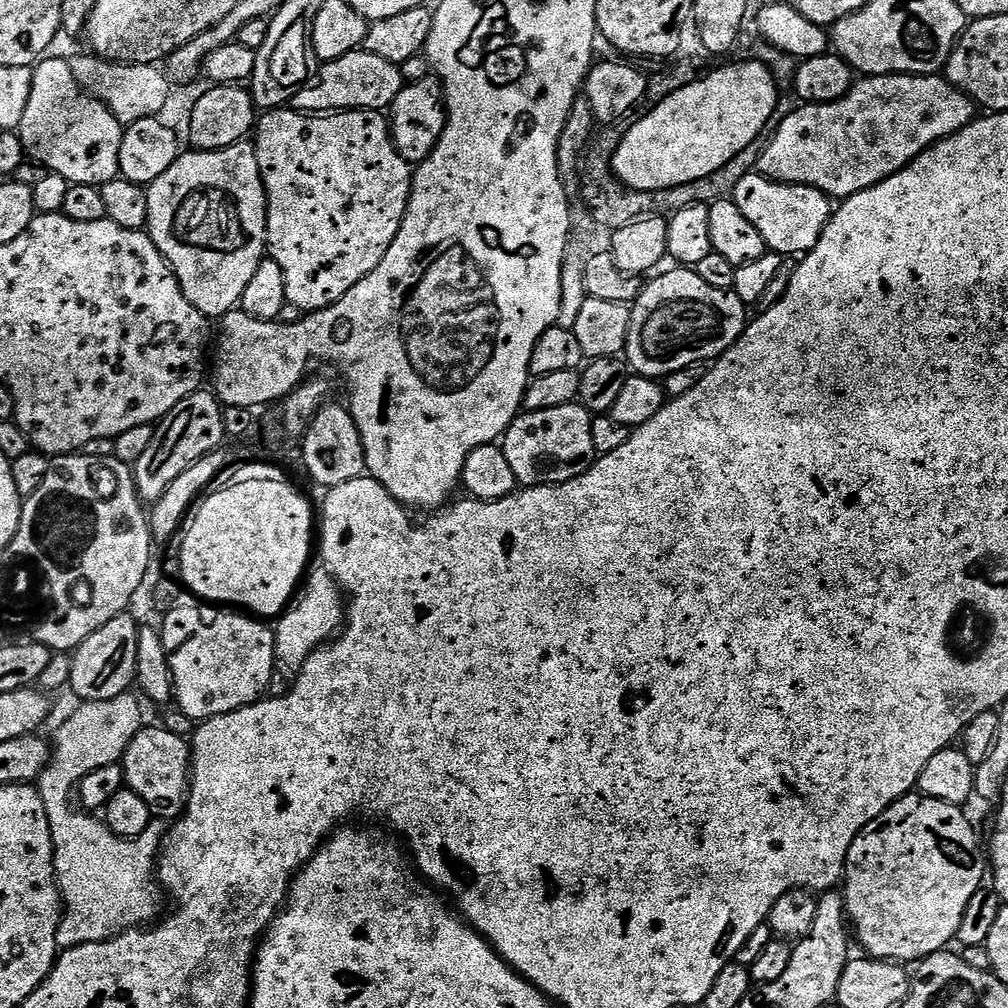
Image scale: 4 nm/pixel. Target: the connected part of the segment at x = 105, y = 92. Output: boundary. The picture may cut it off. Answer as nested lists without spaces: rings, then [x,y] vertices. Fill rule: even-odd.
[[[120,58],[100,59],[104,60],[96,60],[89,66],[88,76],[96,83],[96,88],[94,87],[95,93],[100,96],[104,104],[112,111],[119,124],[127,126],[134,122],[142,122],[142,118],[159,117],[161,115],[160,111],[167,106],[168,99],[172,96],[172,88],[174,89],[173,81],[163,67],[155,68],[152,65],[155,63],[152,62],[125,62]]]

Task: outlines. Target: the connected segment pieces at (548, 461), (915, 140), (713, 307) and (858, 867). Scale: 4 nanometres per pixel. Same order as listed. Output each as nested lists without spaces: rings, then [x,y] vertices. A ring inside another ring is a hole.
[[[578,402],[551,410],[525,411],[516,417],[502,437],[506,460],[513,467],[517,485],[561,484],[581,476],[597,457],[593,415]]]
[[[943,75],[934,76],[869,76],[853,83],[852,89],[840,100],[826,102],[825,104],[804,104],[796,106],[792,113],[781,122],[775,125],[776,133],[772,136],[772,141],[761,151],[758,156],[758,171],[761,176],[766,176],[770,180],[777,180],[779,184],[805,184],[811,188],[822,190],[829,198],[847,198],[890,178],[895,172],[900,172],[907,164],[915,160],[932,145],[940,140],[945,140],[948,136],[953,136],[958,130],[962,130],[967,124],[977,119],[978,108],[974,101],[964,93],[963,88],[955,88]]]
[[[676,266],[673,269],[673,272],[661,271],[661,276],[649,284],[647,281],[640,289],[640,297],[631,305],[626,359],[629,369],[637,376],[663,378],[686,366],[715,361],[730,346],[734,346],[750,323],[749,309],[736,292],[709,286],[707,282],[702,282],[702,278],[698,278],[691,267]]]
[[[904,794],[900,799],[892,801],[890,807],[884,809],[884,813],[870,826],[854,838],[850,846],[850,854],[846,858],[844,867],[844,879],[842,881],[842,895],[844,897],[844,910],[851,927],[854,929],[854,936],[860,939],[860,944],[865,948],[867,955],[873,960],[891,960],[893,962],[919,962],[926,956],[932,956],[935,952],[943,952],[953,943],[958,934],[958,926],[962,926],[962,914],[966,914],[966,906],[970,906],[970,898],[981,891],[983,880],[986,880],[986,852],[980,849],[980,840],[976,837],[976,828],[968,821],[965,809],[958,804],[942,802],[938,798],[930,798],[919,794]]]

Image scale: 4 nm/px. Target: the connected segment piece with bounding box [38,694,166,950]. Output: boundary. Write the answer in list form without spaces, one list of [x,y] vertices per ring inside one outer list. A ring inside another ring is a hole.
[[[125,694],[109,700],[84,702],[74,714],[74,718],[70,718],[65,725],[55,729],[56,741],[53,739],[50,744],[52,759],[48,761],[46,770],[38,781],[40,797],[46,806],[52,831],[52,853],[56,856],[56,883],[60,886],[62,901],[60,929],[56,935],[56,947],[60,950],[113,940],[132,928],[151,925],[161,915],[162,888],[158,883],[158,857],[166,839],[165,825],[153,822],[142,834],[138,834],[133,840],[127,840],[111,832],[99,815],[89,814],[75,803],[71,804],[74,793],[79,789],[80,780],[86,778],[86,774],[98,770],[98,766],[121,763],[130,742],[134,742],[140,729],[145,727],[144,712],[140,709],[141,697],[132,695]]]

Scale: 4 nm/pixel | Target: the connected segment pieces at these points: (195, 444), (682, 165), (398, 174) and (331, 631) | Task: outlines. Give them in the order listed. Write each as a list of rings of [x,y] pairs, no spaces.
[[[201,390],[182,398],[182,402],[178,402],[178,406],[155,425],[154,442],[150,442],[146,454],[142,454],[134,466],[136,492],[145,505],[155,504],[162,494],[166,494],[166,486],[170,486],[182,470],[194,466],[198,458],[217,451],[220,443],[225,443],[224,408],[219,399],[208,392]]]
[[[750,58],[750,60],[740,60],[737,64],[724,64],[721,68],[714,69],[709,76],[705,76],[705,74],[701,75],[696,80],[690,82],[689,85],[682,86],[681,89],[678,89],[678,91],[666,97],[661,104],[655,106],[654,110],[650,110],[645,117],[632,122],[629,126],[629,132],[622,138],[621,144],[618,146],[616,152],[612,154],[612,168],[617,178],[634,191],[666,190],[674,186],[689,184],[698,178],[706,178],[719,170],[722,165],[729,164],[740,152],[747,152],[753,147],[752,143],[763,134],[764,127],[766,127],[768,123],[770,123],[769,125],[773,123],[772,115],[776,112],[776,96],[778,97],[778,89],[775,78],[772,76],[768,65],[762,61],[757,58]]]
[[[291,106],[273,108],[265,111],[257,119],[254,129],[254,143],[258,158],[258,170],[262,174],[264,193],[268,199],[267,251],[270,253],[271,260],[278,262],[278,266],[282,266],[282,274],[286,278],[288,302],[300,307],[304,314],[317,312],[334,302],[338,302],[342,298],[342,294],[346,294],[346,290],[350,290],[355,284],[362,282],[362,278],[366,278],[366,274],[370,274],[370,270],[374,270],[374,266],[378,266],[378,262],[382,262],[386,250],[390,250],[408,209],[408,199],[412,193],[413,165],[398,154],[396,143],[392,141],[389,117],[383,111],[309,114],[298,112]]]
[[[320,566],[312,577],[307,577],[299,597],[300,605],[289,607],[275,621],[276,658],[281,665],[293,664],[299,666],[306,662],[306,658],[321,644],[333,639],[341,631],[346,619],[346,596],[339,584],[332,579],[328,569]]]

